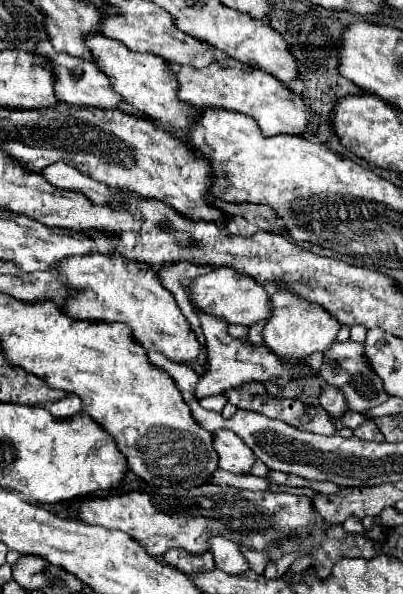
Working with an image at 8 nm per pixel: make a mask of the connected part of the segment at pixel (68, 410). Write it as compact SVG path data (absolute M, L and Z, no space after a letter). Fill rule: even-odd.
M68 395L66 399L52 403L48 409L50 409L50 413L52 413L54 417L58 417L58 419L72 417L72 415L80 413L80 399L78 399L76 395Z

